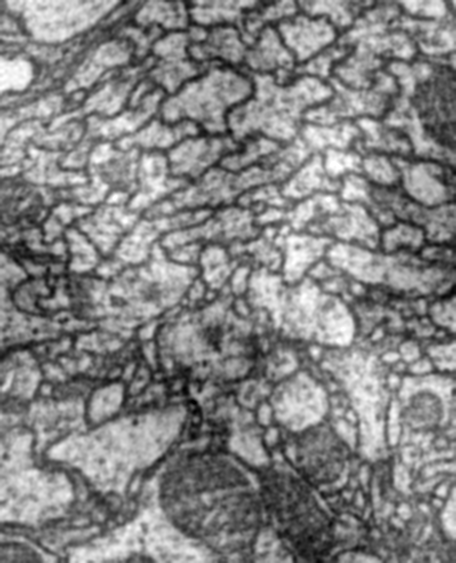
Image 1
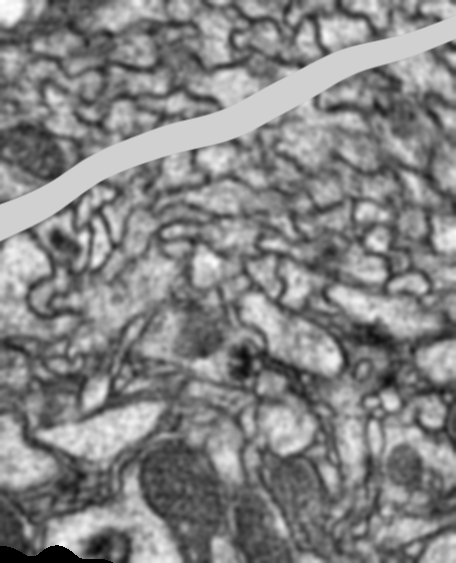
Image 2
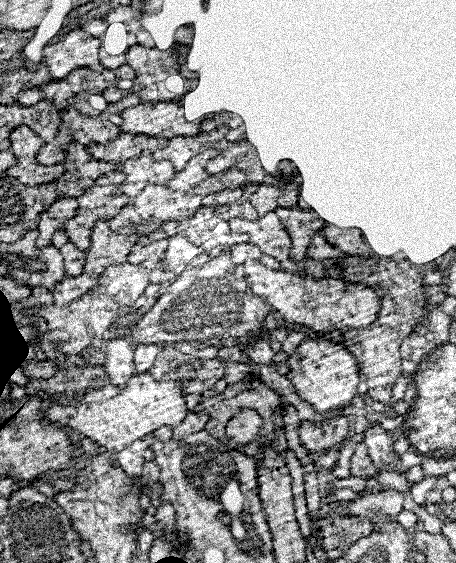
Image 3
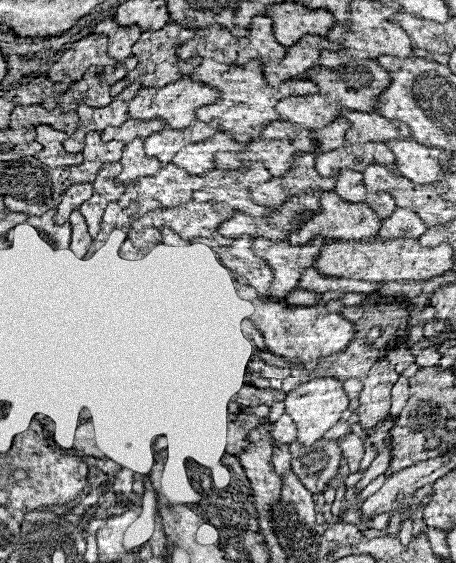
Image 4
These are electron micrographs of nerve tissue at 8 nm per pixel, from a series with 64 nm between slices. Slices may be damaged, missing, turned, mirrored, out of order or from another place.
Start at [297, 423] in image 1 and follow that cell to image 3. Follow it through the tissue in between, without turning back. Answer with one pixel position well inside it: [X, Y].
[324, 373]

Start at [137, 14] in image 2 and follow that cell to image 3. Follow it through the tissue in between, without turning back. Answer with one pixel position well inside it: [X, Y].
[78, 49]

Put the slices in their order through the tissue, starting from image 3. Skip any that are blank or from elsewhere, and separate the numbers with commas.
3, 4, 2, 1

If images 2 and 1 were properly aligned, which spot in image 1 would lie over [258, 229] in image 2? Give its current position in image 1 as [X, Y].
[250, 206]

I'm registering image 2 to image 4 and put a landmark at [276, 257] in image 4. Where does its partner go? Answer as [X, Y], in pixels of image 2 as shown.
[292, 272]

